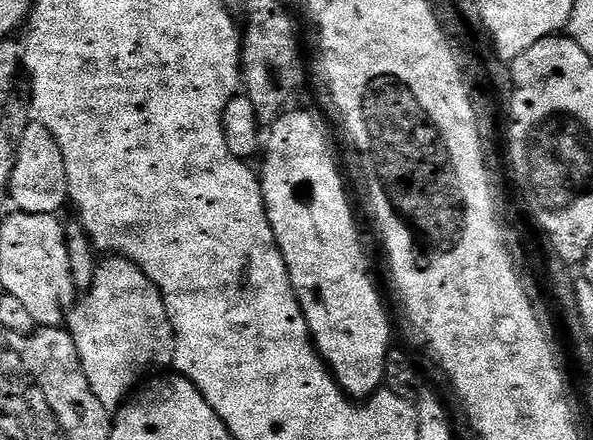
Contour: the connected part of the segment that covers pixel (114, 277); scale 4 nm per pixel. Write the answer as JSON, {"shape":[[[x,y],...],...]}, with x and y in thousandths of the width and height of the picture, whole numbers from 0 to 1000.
{"shape":[[[187,580],[174,589],[164,602],[152,659],[137,680],[138,684],[126,700],[123,693],[116,702],[115,752],[128,777],[128,795],[135,805],[135,823],[142,832],[148,877],[155,877],[155,895],[169,905],[169,914],[179,930],[192,932],[228,889],[234,870],[231,864],[238,855],[251,857],[255,852],[251,845],[258,836],[280,841],[292,830],[293,745],[287,739],[287,725],[277,705],[270,659],[243,623],[243,614],[231,609],[211,582]]]}

